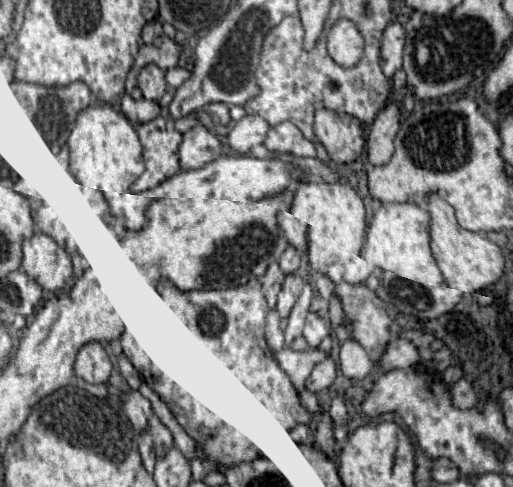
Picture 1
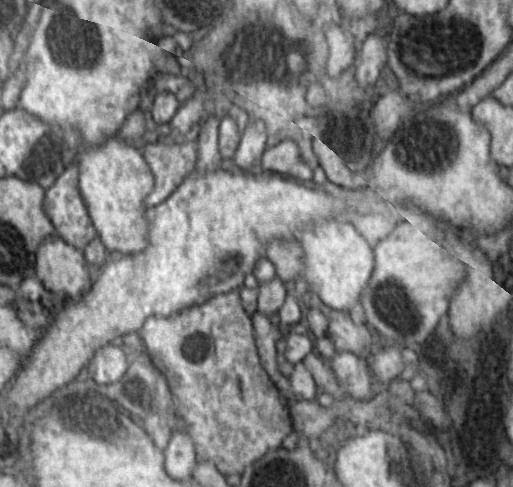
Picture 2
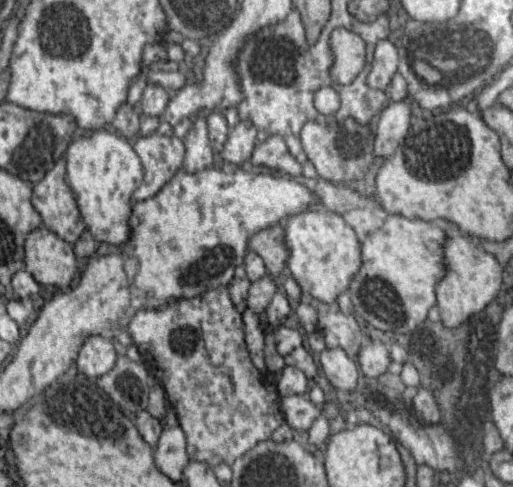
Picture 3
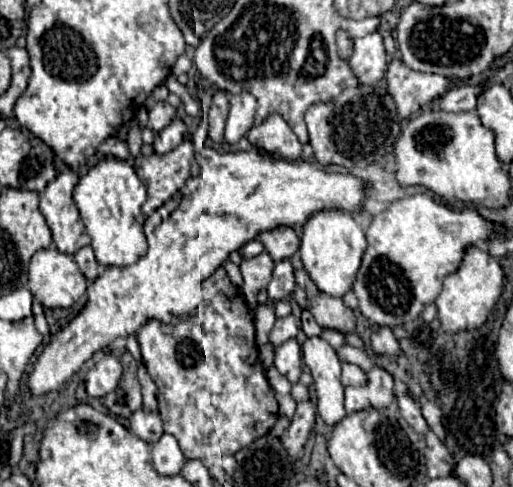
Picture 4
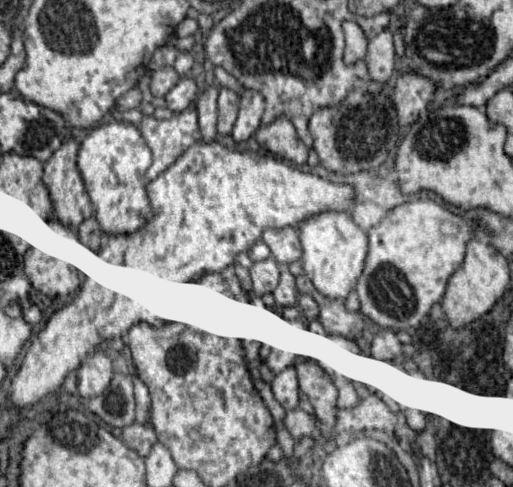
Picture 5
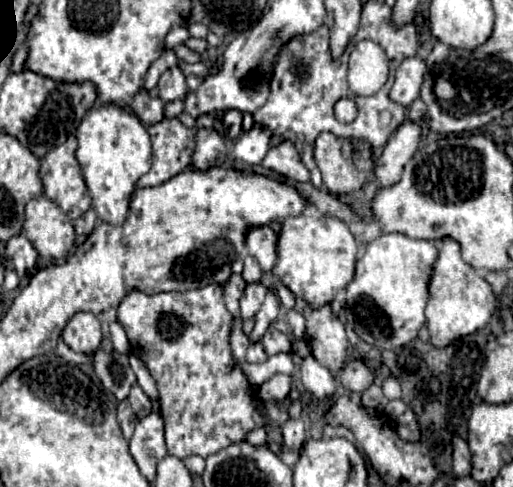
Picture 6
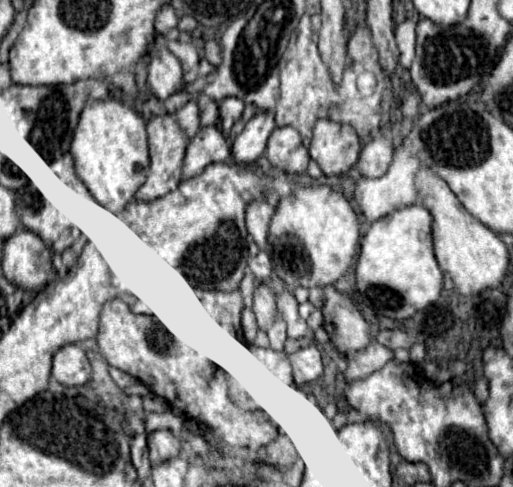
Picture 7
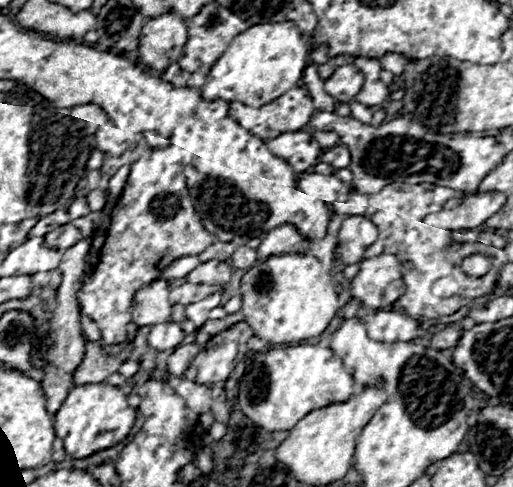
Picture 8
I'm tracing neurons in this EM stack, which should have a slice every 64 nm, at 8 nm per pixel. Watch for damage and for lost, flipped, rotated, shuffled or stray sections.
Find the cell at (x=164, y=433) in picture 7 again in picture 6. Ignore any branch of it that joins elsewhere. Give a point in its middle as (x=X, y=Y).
(x=141, y=403)

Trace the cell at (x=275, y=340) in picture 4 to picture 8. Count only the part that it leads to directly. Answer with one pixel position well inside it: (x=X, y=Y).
(x=199, y=313)

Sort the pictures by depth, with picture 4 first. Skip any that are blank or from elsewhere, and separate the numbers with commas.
4, 5, 2, 3, 6, 1, 8, 7

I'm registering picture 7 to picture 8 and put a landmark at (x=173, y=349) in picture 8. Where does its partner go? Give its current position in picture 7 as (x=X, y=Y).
(x=324, y=363)

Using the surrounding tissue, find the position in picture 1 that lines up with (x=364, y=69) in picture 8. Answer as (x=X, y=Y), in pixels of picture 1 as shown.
(x=144, y=57)

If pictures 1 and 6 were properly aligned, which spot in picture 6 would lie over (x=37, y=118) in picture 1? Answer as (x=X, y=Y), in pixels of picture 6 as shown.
(x=45, y=106)

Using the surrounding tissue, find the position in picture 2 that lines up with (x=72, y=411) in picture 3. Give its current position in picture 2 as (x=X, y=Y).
(x=82, y=417)

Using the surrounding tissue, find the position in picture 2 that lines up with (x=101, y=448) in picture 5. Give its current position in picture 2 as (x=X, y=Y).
(x=119, y=432)

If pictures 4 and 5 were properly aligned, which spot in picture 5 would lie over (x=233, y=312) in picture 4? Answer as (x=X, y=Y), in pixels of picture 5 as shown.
(x=229, y=343)

